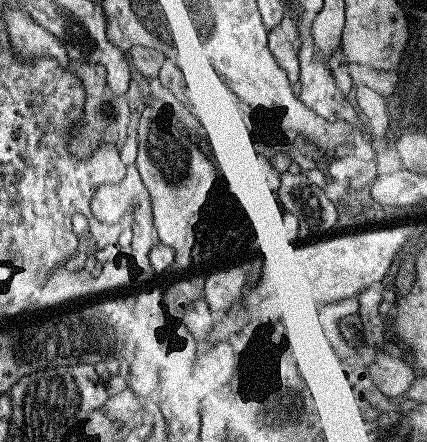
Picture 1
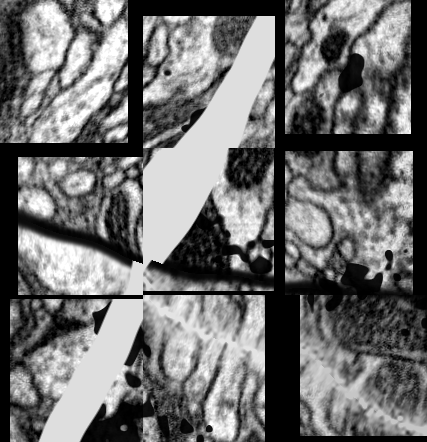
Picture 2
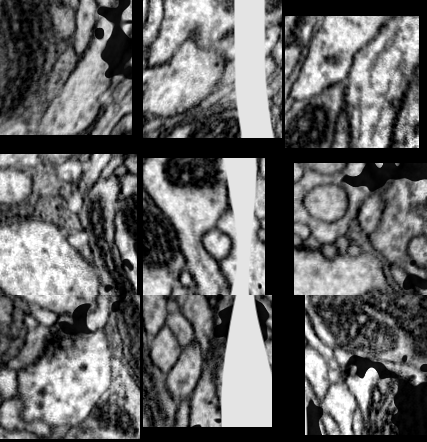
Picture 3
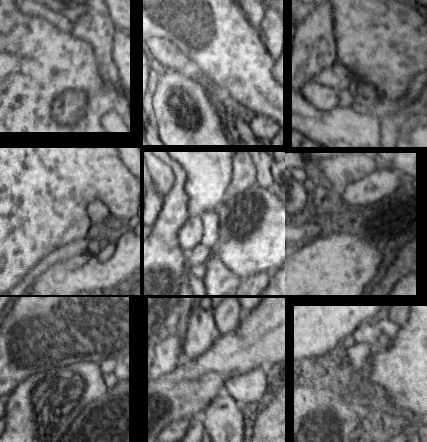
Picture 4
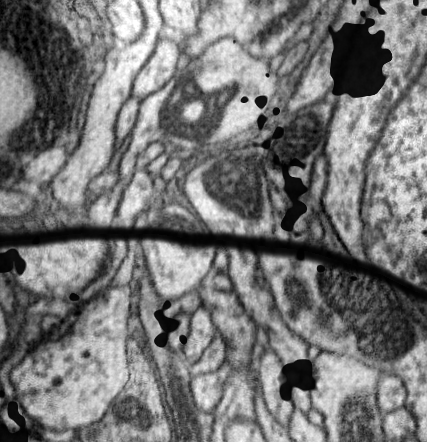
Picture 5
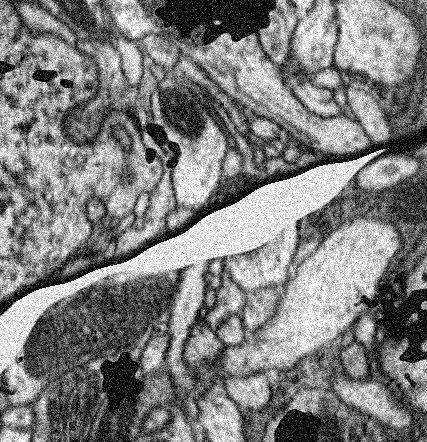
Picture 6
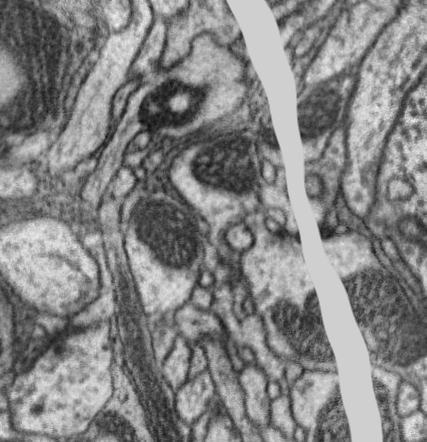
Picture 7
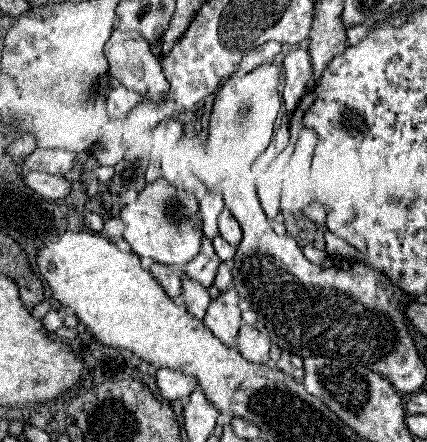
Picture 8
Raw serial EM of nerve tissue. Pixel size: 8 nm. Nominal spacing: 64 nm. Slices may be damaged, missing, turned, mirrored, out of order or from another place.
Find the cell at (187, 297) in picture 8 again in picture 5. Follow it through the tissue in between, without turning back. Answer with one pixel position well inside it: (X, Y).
(213, 357)

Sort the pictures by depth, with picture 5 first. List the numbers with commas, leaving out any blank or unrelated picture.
5, 7, 3, 2, 1, 6, 4, 8

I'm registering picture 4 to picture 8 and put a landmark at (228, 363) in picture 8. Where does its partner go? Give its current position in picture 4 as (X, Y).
(196, 367)

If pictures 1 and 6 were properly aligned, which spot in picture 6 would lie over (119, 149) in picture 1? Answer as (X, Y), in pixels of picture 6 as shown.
(135, 126)

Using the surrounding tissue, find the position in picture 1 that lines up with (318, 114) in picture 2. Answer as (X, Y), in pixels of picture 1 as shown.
(98, 109)

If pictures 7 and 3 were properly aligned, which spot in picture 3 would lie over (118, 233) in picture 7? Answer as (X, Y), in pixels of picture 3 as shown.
(108, 234)

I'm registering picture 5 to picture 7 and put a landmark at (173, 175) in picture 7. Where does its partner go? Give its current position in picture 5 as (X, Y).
(187, 184)

